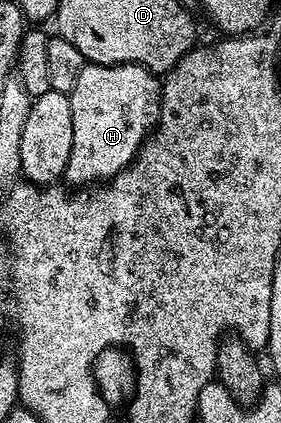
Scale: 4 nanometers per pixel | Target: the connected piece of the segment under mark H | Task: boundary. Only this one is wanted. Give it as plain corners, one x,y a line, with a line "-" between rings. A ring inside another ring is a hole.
83,64
68,96
72,111
72,151
68,155
64,177
74,187
86,187
91,183
115,177
121,169
126,168
138,153
142,142
158,124
158,112
162,106
162,86
159,78
142,65

